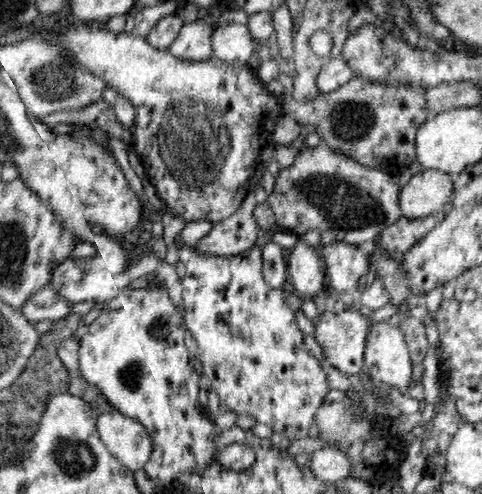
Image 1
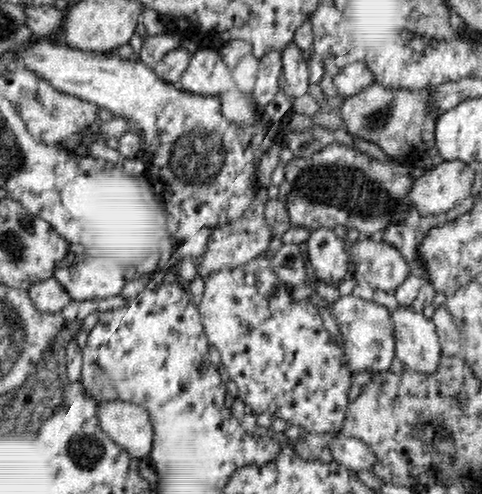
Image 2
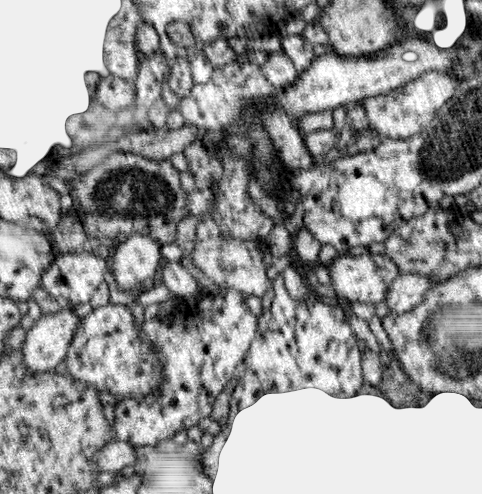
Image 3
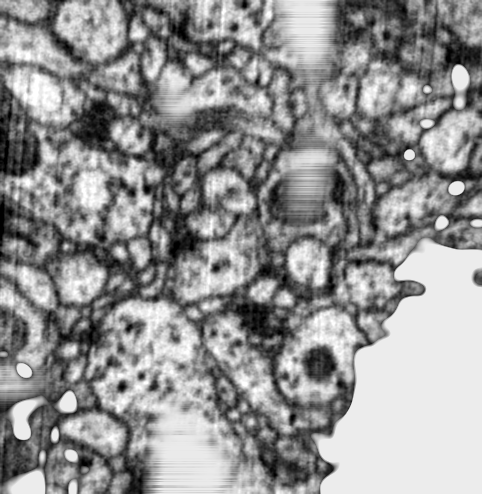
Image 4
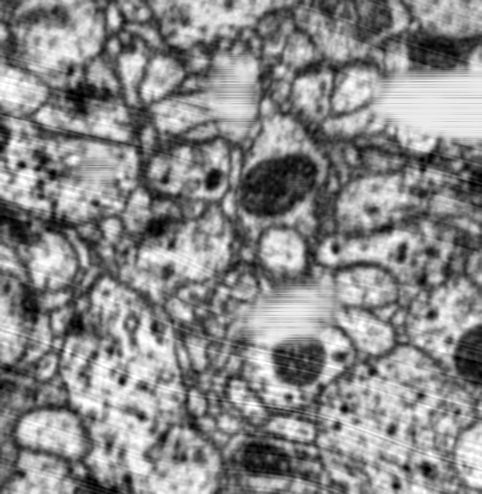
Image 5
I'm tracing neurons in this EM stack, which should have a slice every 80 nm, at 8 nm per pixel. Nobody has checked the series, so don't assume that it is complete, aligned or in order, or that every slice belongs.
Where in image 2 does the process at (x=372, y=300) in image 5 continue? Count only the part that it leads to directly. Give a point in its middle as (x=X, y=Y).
(x=384, y=267)

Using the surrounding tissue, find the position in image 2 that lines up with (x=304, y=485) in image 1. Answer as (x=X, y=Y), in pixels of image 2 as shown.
(x=339, y=476)

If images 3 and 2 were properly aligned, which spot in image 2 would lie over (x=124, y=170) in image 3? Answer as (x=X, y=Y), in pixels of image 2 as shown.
(x=338, y=159)

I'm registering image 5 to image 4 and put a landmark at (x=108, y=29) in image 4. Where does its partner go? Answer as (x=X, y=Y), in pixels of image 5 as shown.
(x=85, y=22)

